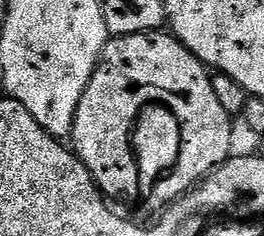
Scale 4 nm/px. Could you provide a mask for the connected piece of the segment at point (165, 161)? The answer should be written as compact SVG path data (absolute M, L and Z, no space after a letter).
M165 31L136 33L126 37L110 36L109 42L103 47L103 55L91 75L91 83L87 83L87 91L83 91L83 99L79 99L79 107L75 111L75 119L73 120L71 148L87 167L87 171L92 175L97 188L114 206L133 205L134 215L132 214L132 216L134 218L153 216L156 218L162 210L179 200L183 194L188 193L196 185L200 185L214 169L218 169L224 161L229 160L234 152L232 123L234 122L231 117L219 103L218 96L215 95L210 70L194 53L187 51L187 47L183 47L183 43L176 37Z

